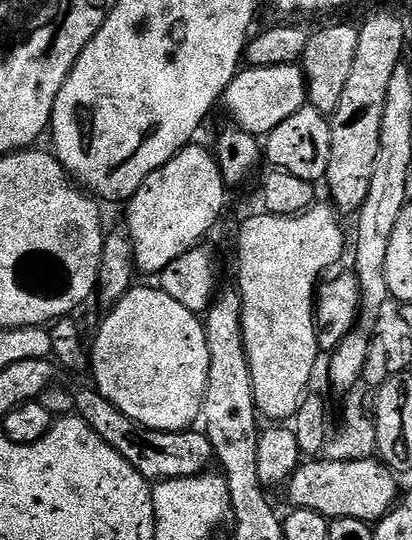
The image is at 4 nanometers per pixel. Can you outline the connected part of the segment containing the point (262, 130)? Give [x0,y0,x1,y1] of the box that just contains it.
[222,64,308,138]

